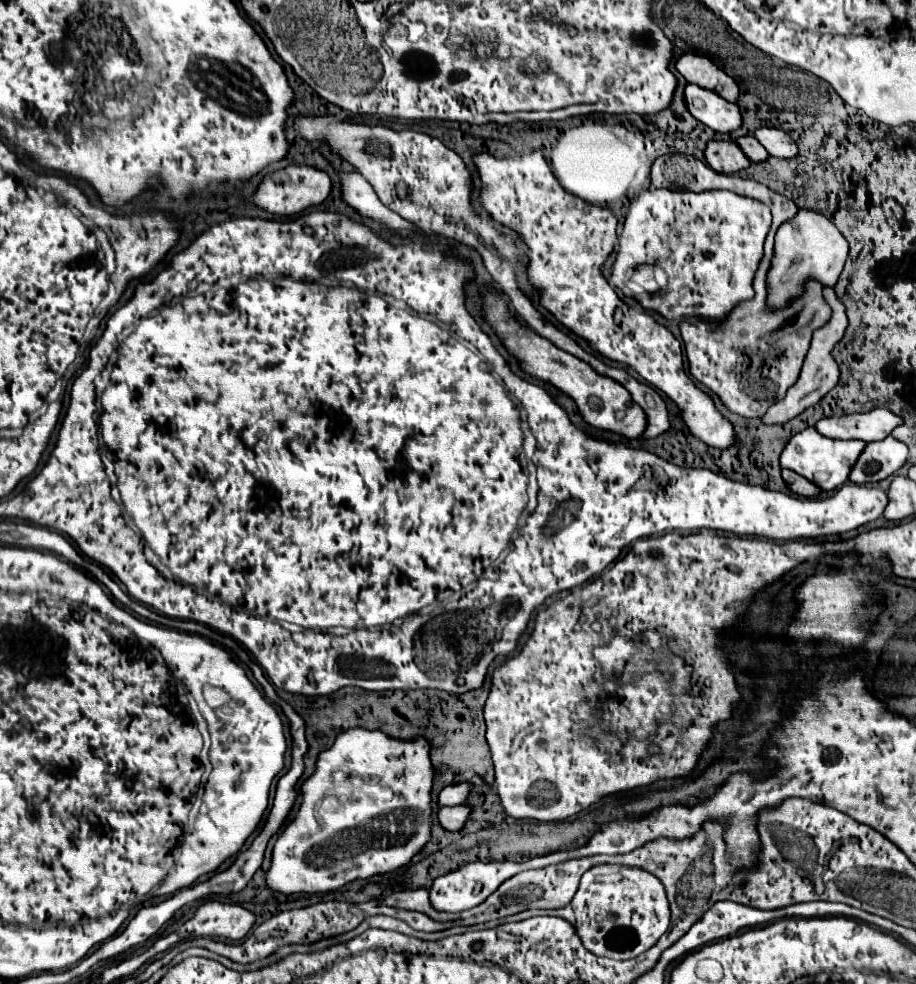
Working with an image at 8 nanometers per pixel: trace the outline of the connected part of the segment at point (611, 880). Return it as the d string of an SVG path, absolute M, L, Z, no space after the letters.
M608 864L594 866L582 876L578 892L566 908L546 910L544 914L568 920L576 928L588 952L612 960L630 960L640 956L658 942L670 924L666 892L656 876L642 868Z

